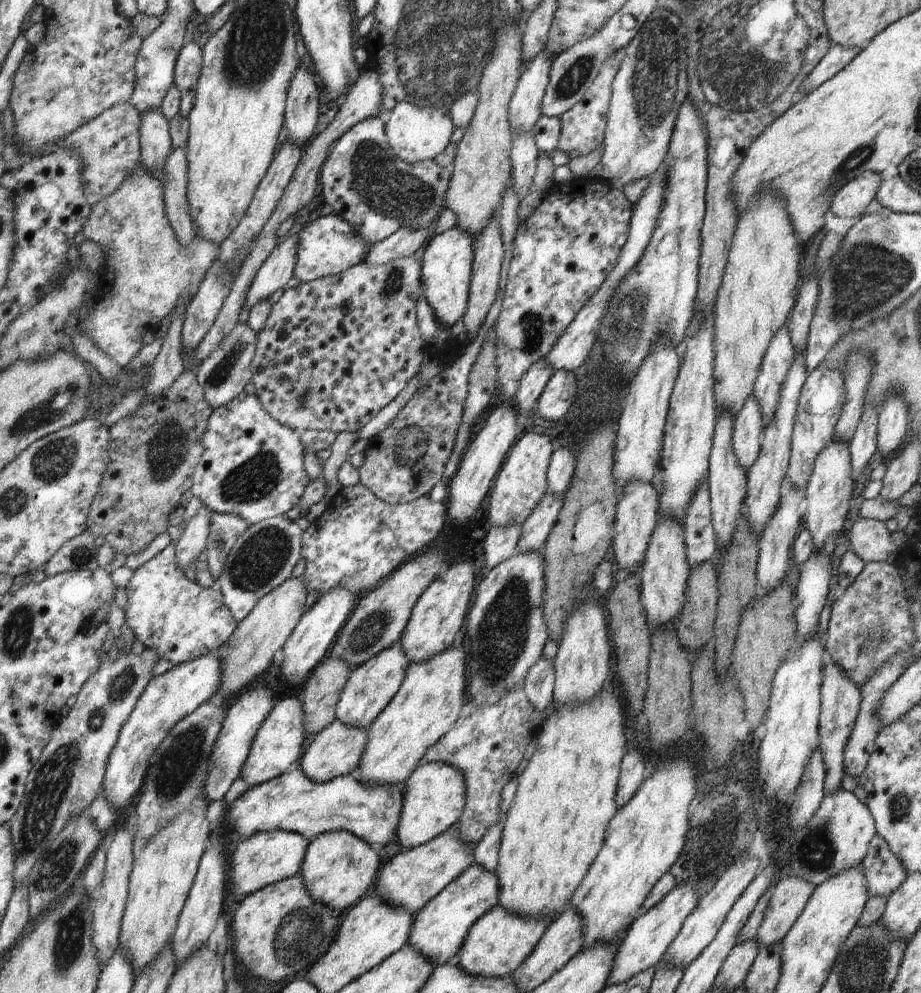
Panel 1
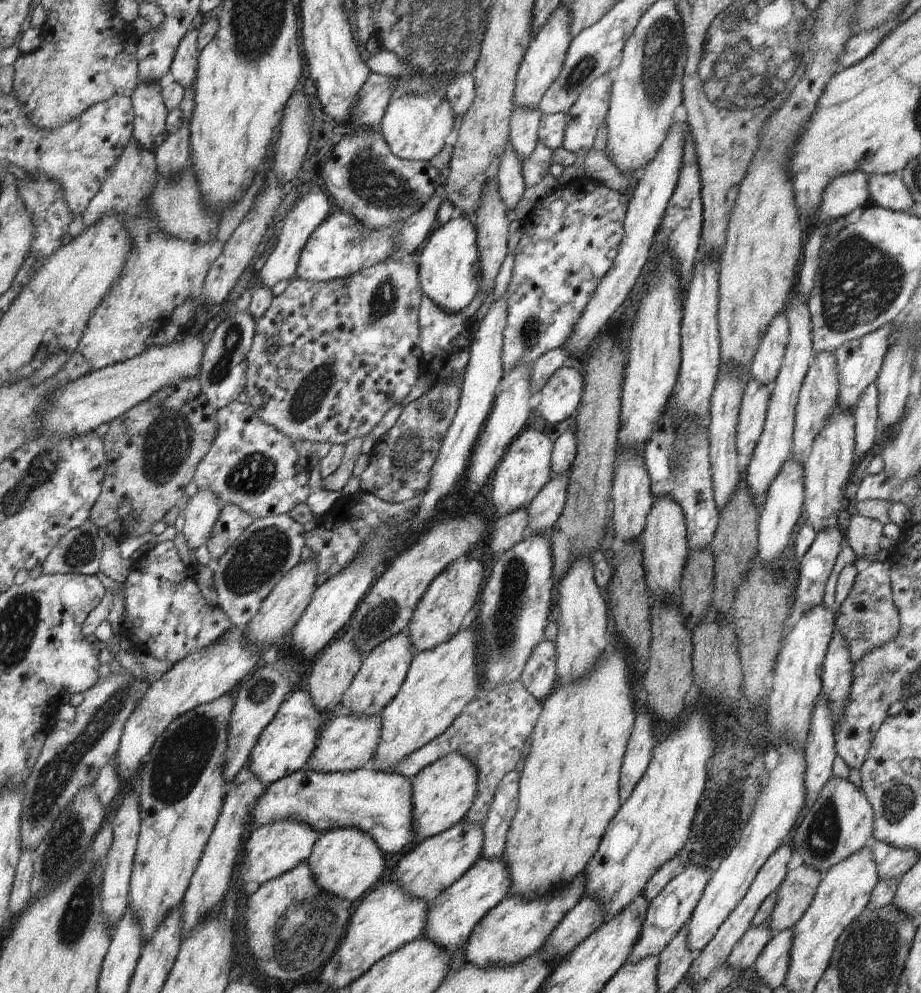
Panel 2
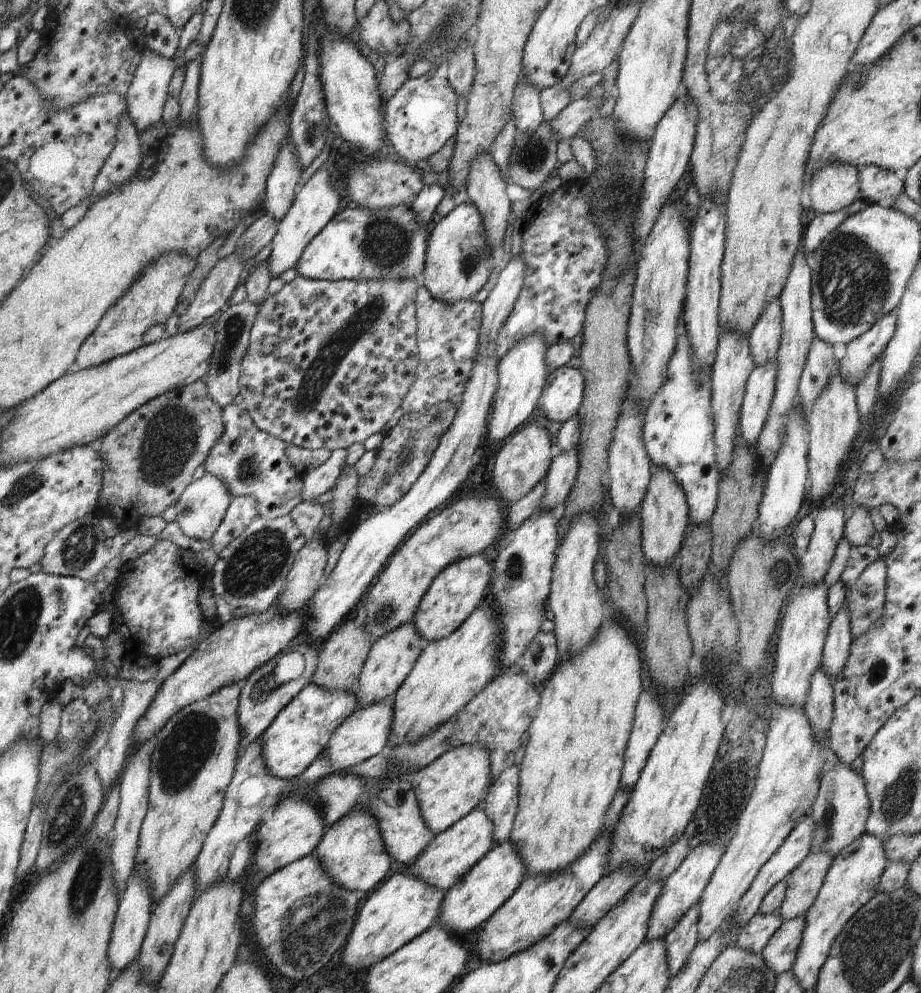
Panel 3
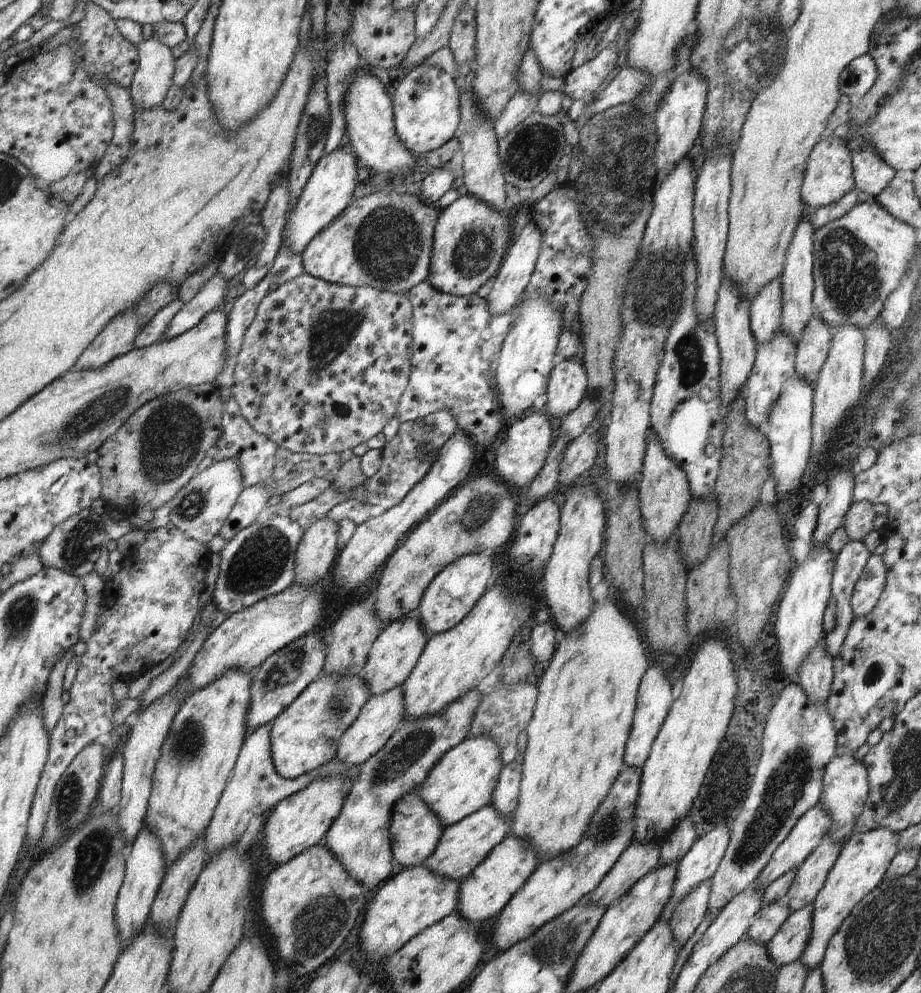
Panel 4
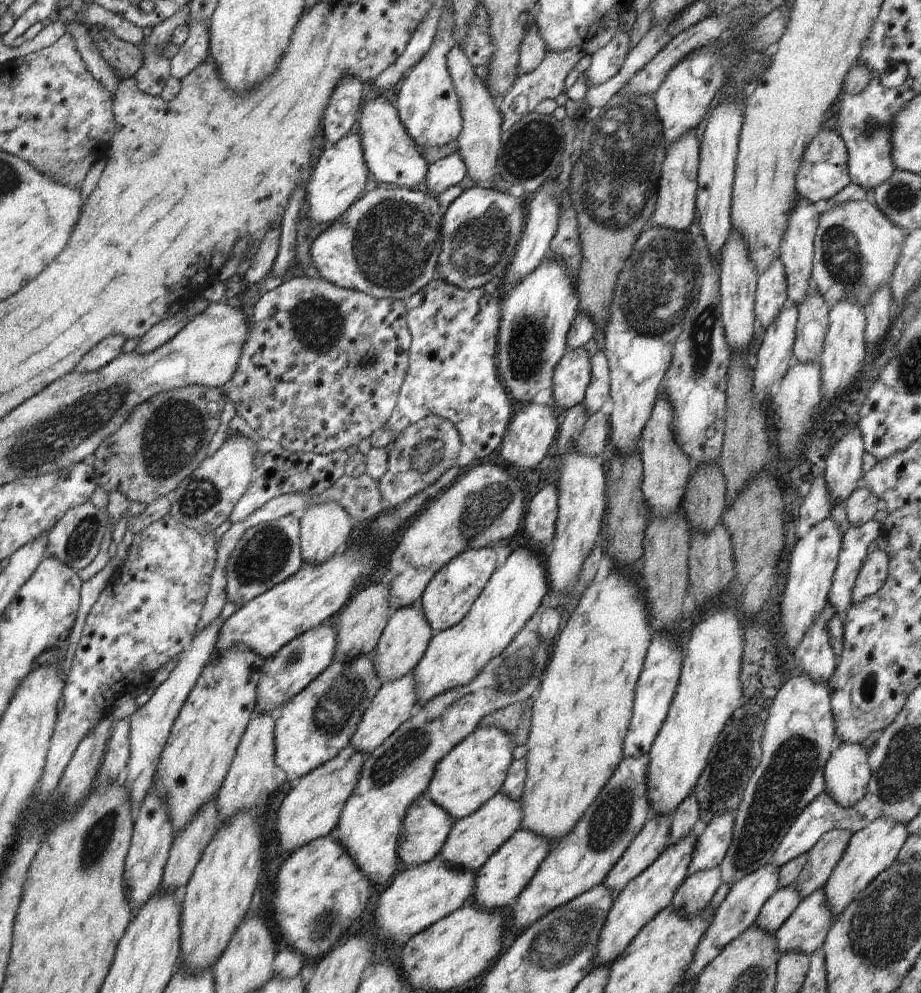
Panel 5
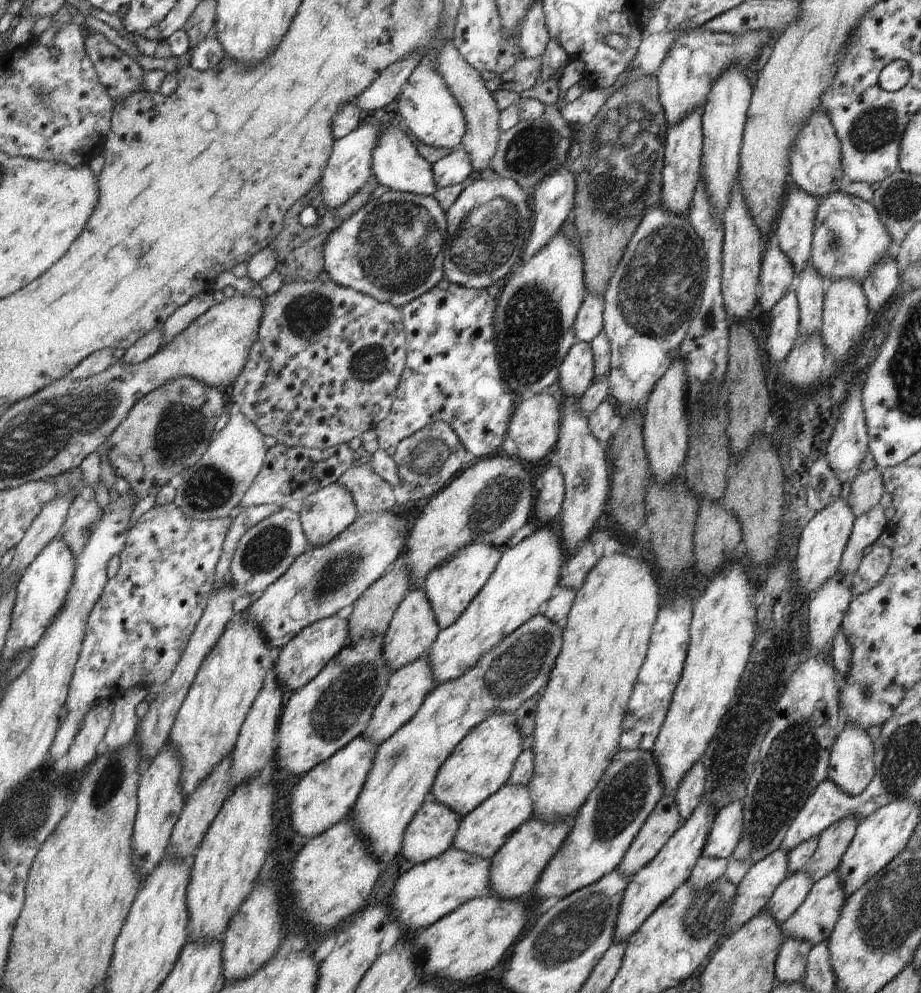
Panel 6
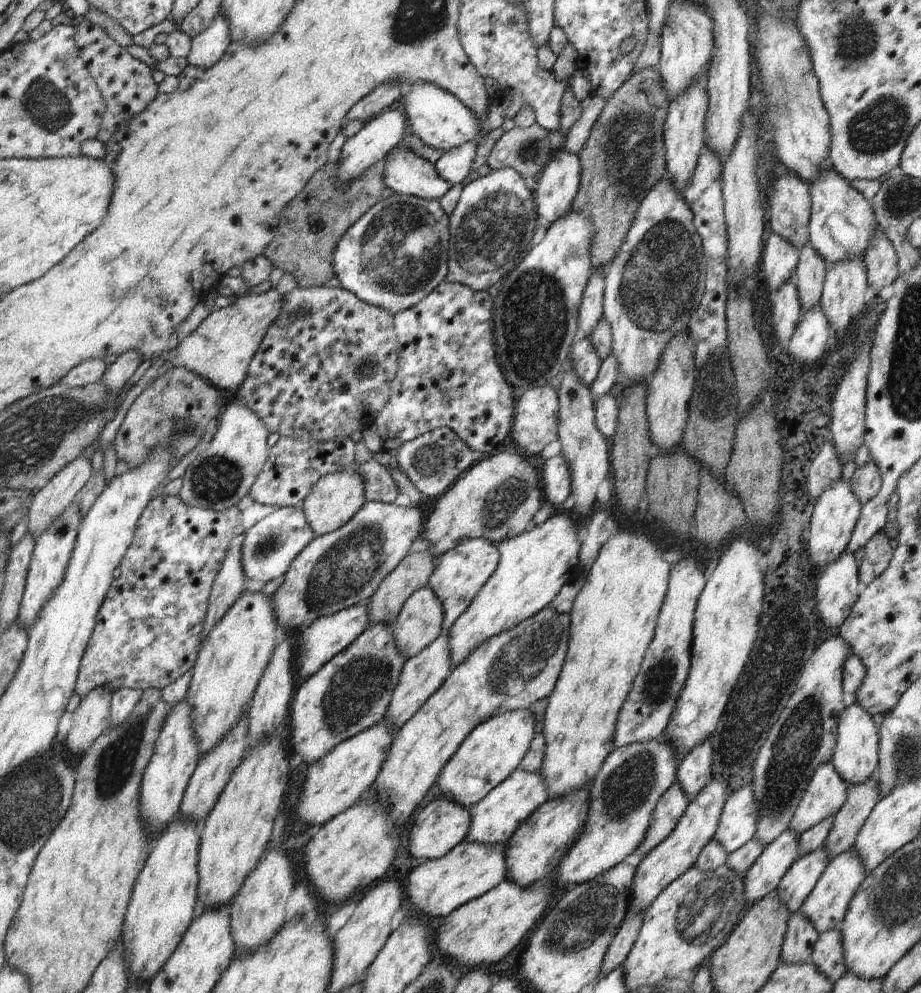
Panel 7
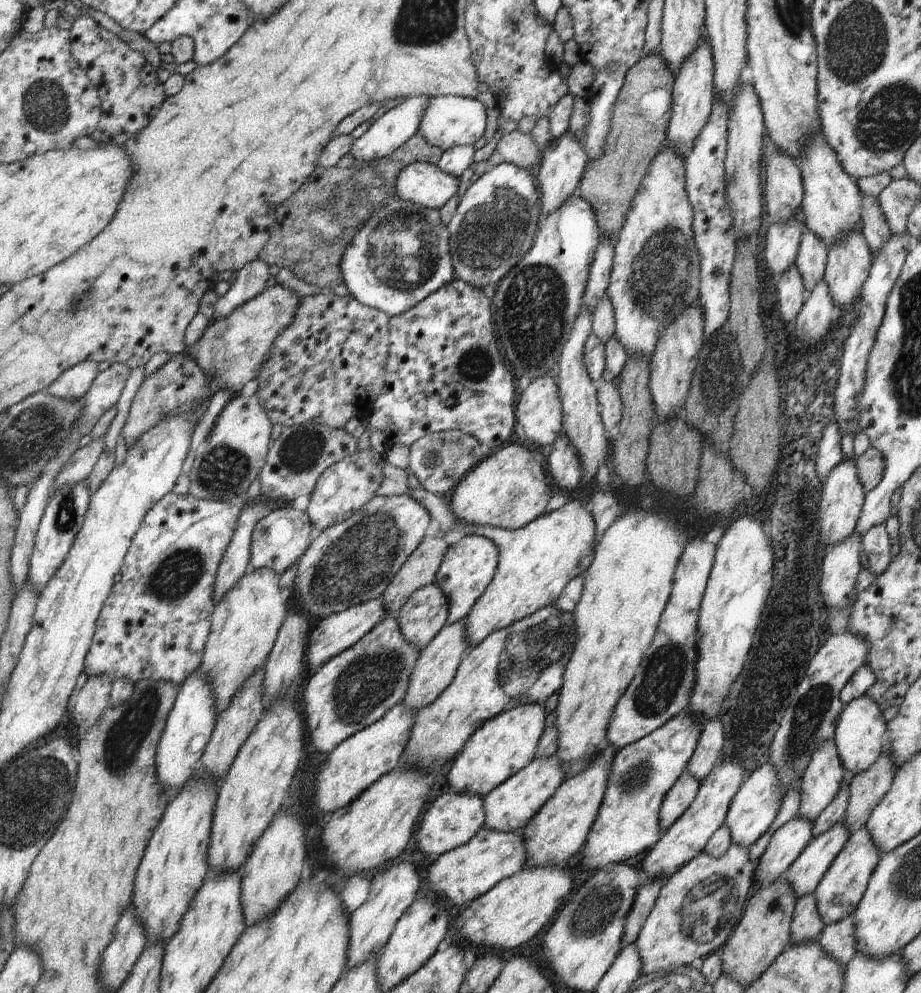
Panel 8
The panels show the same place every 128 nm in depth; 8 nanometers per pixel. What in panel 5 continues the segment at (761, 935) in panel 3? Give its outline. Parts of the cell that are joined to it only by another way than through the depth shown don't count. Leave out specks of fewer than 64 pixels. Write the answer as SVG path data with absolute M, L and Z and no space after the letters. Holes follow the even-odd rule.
M793 885L778 888L774 895L766 900L754 926L775 934L778 928L794 913L801 900L800 892Z

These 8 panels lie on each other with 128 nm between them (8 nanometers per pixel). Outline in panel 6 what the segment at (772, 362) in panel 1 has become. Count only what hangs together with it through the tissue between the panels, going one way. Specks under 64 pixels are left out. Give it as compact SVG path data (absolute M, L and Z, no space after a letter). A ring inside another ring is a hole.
M772 236L770 242L768 242L768 248L763 250L759 277L759 283L762 286L762 296L758 298L758 303L766 312L771 312L774 304L788 290L791 290L792 282L796 276L794 268L792 268L792 262L780 250L778 244L776 236Z

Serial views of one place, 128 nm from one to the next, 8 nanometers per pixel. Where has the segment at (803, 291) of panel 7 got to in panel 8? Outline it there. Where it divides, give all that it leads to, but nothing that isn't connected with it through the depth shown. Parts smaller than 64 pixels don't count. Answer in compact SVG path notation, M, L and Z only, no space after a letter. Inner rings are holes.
M808 229L804 230L801 240L795 265L806 290L803 297L807 299L824 278L829 248Z

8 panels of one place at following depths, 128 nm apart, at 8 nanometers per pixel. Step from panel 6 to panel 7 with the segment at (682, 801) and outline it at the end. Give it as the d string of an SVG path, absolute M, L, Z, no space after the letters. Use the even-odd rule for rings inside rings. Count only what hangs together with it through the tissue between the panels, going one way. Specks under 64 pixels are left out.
M711 738L691 750L677 766L675 782L690 801L713 779Z

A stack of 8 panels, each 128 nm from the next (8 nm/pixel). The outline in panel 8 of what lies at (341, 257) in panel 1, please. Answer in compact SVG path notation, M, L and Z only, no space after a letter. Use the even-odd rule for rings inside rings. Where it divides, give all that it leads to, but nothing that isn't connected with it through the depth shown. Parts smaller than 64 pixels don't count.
M398 197L390 199L386 206L368 218L344 249L340 263L343 282L349 294L360 304L385 312L389 317L402 314L453 280L449 244L449 230L441 219L439 209L426 208Z

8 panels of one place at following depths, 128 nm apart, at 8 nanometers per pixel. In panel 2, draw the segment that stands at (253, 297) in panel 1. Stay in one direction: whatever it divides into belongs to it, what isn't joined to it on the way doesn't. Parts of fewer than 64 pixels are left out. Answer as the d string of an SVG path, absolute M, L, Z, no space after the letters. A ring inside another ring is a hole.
M311 181L310 190L298 200L297 204L293 205L294 208L288 212L288 217L283 220L284 226L282 230L276 235L278 242L276 242L274 252L270 254L268 261L262 266L259 276L255 277L253 282L260 281L262 286L272 289L273 286L281 280L289 281L295 278L302 248L304 248L306 242L308 242L310 234L330 216L330 198L328 198L321 189L320 182Z

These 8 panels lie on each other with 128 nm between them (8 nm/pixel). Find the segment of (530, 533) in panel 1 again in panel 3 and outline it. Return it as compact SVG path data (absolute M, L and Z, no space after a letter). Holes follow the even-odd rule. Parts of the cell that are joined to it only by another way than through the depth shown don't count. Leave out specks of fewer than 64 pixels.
M572 448L568 452L556 451L556 457L553 458L546 476L546 492L541 510L553 510L558 508L560 504L564 504L564 500L572 490L578 468L580 468L578 450Z

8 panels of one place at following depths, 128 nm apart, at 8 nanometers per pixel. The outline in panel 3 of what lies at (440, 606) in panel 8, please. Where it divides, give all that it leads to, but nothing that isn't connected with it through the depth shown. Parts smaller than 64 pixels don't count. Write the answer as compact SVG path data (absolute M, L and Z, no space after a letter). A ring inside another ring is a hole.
M413 623L402 624L372 643L358 680L358 686L354 691L358 698L358 705L370 706L385 697L395 695L404 680L408 678L408 674L414 669L414 664L422 653L424 643L423 637Z

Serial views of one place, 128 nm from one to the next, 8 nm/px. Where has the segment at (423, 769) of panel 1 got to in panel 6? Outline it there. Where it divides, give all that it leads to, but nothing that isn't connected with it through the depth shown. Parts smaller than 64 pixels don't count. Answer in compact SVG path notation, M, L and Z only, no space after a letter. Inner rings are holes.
M514 713L486 718L471 730L440 766L431 789L434 800L448 806L460 817L478 808L509 781L514 764L523 752L523 739L521 726Z

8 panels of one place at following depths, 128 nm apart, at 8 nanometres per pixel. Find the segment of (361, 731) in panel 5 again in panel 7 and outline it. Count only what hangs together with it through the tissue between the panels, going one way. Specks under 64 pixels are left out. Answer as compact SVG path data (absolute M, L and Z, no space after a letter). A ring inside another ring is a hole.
M442 632L432 644L429 644L422 652L410 657L404 663L397 685L392 693L390 702L385 710L383 720L394 726L394 730L404 726L408 720L416 714L416 711L436 692L437 688L448 678L451 673L451 662L449 659L448 646L449 632Z

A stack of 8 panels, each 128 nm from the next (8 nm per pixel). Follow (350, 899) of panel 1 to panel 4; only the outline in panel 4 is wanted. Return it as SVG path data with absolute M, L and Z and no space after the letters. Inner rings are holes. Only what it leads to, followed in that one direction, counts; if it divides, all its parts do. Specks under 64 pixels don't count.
M479 689L470 690L433 716L406 719L384 748L359 766L358 778L352 783L340 815L326 832L323 844L366 891L393 877L390 822L394 804L404 794L416 792L439 759L469 736L480 700Z

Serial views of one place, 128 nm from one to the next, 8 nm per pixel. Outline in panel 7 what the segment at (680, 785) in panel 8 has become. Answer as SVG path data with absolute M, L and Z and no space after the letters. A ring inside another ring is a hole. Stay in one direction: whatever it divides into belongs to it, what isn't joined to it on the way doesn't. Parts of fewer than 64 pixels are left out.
M677 783L660 796L655 809L652 811L652 818L644 838L636 847L636 852L640 856L646 856L653 848L656 848L670 836L681 816L685 813L689 802L689 798Z

